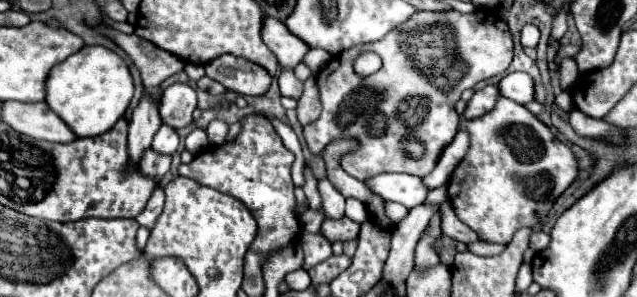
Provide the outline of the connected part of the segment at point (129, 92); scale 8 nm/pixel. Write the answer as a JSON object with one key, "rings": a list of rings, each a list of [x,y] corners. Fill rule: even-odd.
{"rings":[[[83,47],[49,71],[45,103],[77,137],[95,137],[109,131],[125,115],[133,97],[133,79],[125,61],[107,47]]]}

